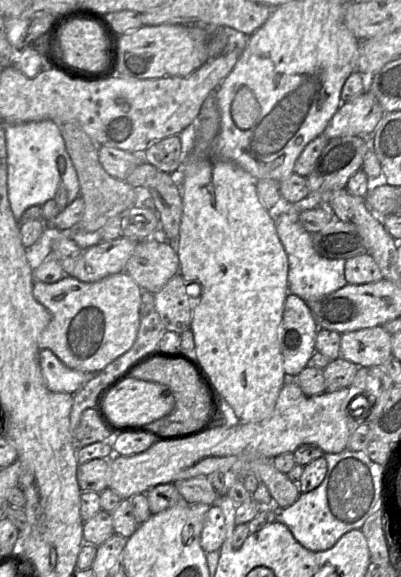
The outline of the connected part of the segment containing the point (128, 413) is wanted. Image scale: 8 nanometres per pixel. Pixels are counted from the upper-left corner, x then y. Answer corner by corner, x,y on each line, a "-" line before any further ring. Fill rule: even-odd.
128,378
112,389
104,401
104,410
119,428
149,427
149,424
169,415
175,406
175,398
168,387
157,382

